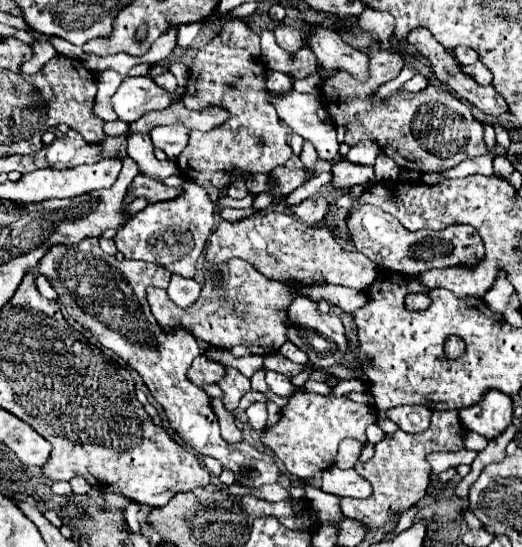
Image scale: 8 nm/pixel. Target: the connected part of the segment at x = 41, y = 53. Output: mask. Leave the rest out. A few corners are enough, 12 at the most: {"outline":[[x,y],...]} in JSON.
{"outline":[[31,43],[31,59],[21,65],[23,73],[37,73],[57,55],[49,43]]}

